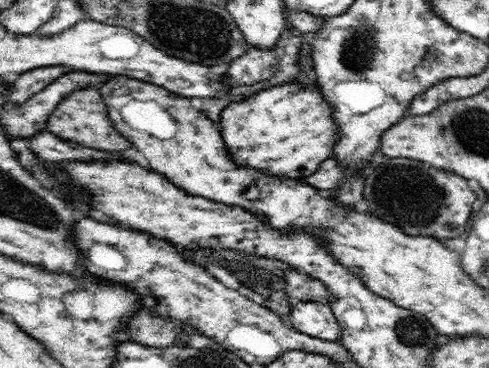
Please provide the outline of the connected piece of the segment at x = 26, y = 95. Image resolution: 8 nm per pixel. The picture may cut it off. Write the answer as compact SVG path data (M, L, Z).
M44 66L20 73L12 78L13 91L8 99L14 104L24 104L34 94L43 91L51 82L70 70L72 68L67 66Z

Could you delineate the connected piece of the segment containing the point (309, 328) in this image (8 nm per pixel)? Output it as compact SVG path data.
M292 301L289 322L296 330L304 334L322 340L340 342L340 325L328 302Z

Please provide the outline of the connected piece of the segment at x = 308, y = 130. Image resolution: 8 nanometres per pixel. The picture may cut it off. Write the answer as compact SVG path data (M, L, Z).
M284 83L256 92L246 102L232 102L222 110L222 138L232 160L244 168L256 168L264 174L303 180L332 156L338 140L338 127L332 122L332 108L316 86L302 88L302 83Z

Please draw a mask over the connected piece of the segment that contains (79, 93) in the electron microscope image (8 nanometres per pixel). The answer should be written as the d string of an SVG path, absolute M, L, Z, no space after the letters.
M88 86L86 90L76 90L70 96L60 100L52 114L50 114L50 124L48 130L64 140L74 140L82 146L88 148L98 148L98 150L126 150L130 148L130 142L118 134L118 130L112 126L108 114L106 114L106 104L98 92L98 86Z

